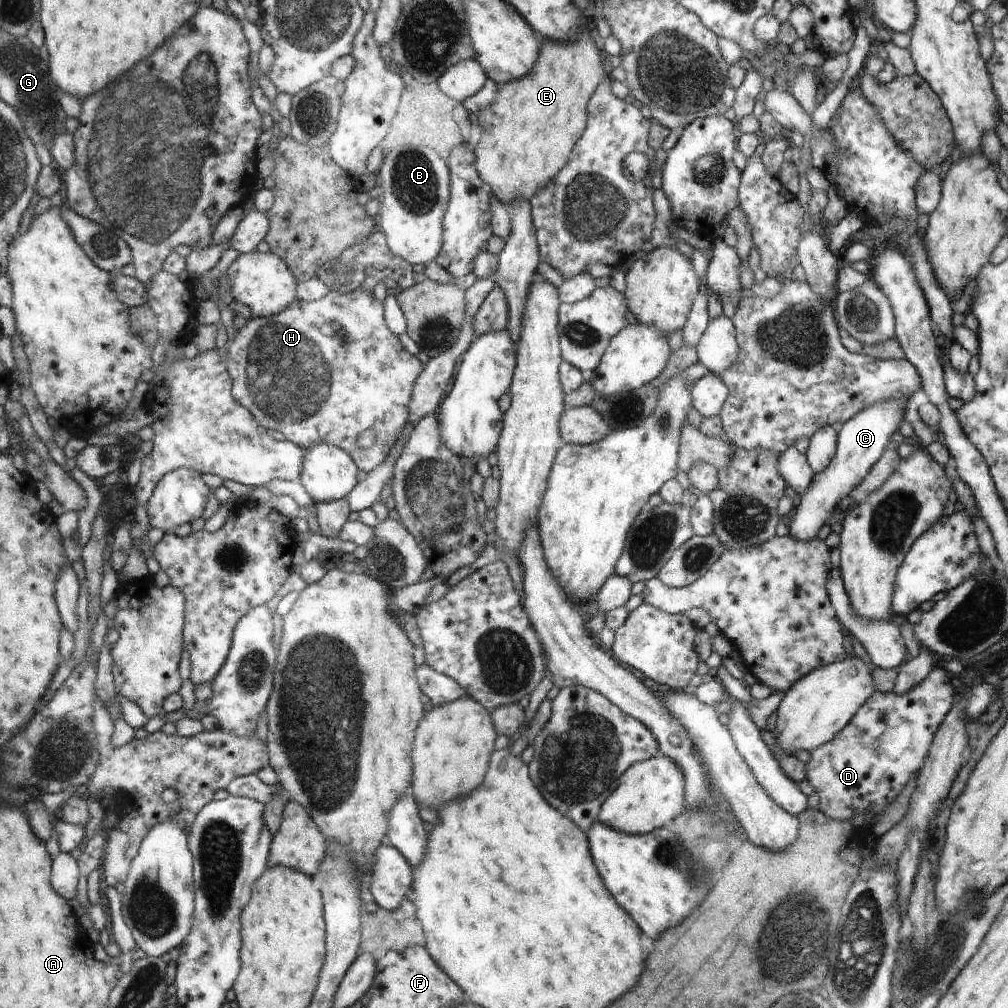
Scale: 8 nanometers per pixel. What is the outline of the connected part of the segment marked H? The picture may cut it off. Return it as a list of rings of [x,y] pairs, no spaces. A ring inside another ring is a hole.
[[[357,287],[356,290],[352,290],[348,294],[340,294],[339,292],[329,290],[324,298],[317,301],[306,302],[306,300],[297,300],[278,314],[249,319],[243,327],[238,329],[238,332],[235,332],[235,336],[236,338],[228,344],[227,366],[234,379],[236,402],[242,404],[246,410],[251,411],[266,430],[282,432],[285,440],[295,443],[302,450],[308,450],[308,448],[312,448],[315,444],[322,443],[340,447],[351,455],[360,471],[368,472],[384,462],[384,458],[387,458],[388,452],[390,452],[391,447],[395,444],[396,438],[399,438],[400,432],[404,429],[404,424],[408,421],[408,400],[412,397],[412,390],[415,390],[416,382],[423,372],[422,368],[424,366],[422,366],[422,362],[416,356],[408,354],[400,346],[398,338],[390,332],[384,318],[383,302],[374,298],[372,292]],[[364,430],[374,430],[376,432],[376,442],[368,450],[358,448],[356,444],[358,436]]]

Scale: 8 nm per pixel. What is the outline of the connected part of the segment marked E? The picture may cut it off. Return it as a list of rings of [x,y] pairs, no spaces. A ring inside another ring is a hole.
[[[588,30],[580,34],[576,42],[558,42],[547,38],[545,41],[531,72],[524,78],[499,84],[496,102],[477,114],[479,124],[474,140],[475,168],[489,194],[494,194],[507,207],[512,206],[518,196],[530,201],[534,194],[544,190],[562,167],[568,164],[570,151],[582,136],[587,123],[588,101],[596,86],[606,76],[600,50],[596,48],[596,42],[588,34]]]

